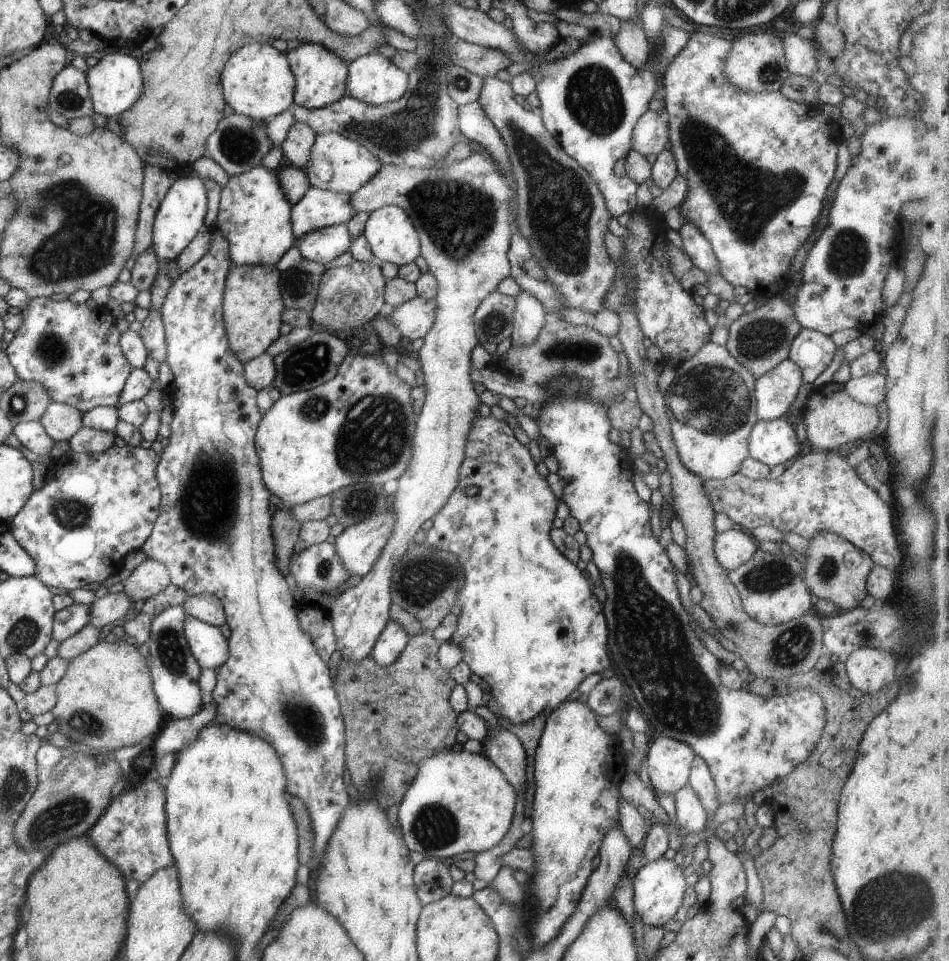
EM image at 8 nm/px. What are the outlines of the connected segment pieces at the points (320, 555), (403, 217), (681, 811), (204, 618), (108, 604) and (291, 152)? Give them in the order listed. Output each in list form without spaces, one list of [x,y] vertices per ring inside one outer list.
[[[328,541],[310,545],[301,552],[294,553],[289,569],[294,578],[293,585],[302,591],[307,591],[309,600],[319,605],[327,605],[332,592],[339,592],[339,586],[351,576],[336,552],[336,545]]]
[[[384,205],[372,211],[363,235],[380,262],[405,265],[421,254],[419,236],[411,218],[396,205]]]
[[[690,785],[675,792],[675,807],[676,820],[687,834],[704,830],[707,821],[705,806]]]
[[[212,592],[188,595],[181,605],[185,608],[187,616],[193,616],[202,622],[217,627],[227,622],[224,605]]]
[[[124,591],[108,594],[92,603],[89,623],[100,628],[106,624],[120,623],[121,620],[125,620],[128,612],[136,606],[136,602]]]
[[[295,121],[290,127],[286,138],[281,144],[283,155],[293,167],[305,170],[309,164],[312,145],[315,143],[316,133],[305,122]]]

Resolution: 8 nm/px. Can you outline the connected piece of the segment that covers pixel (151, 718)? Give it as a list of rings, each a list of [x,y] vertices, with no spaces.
[[[98,641],[92,648],[70,660],[66,674],[57,682],[57,703],[51,708],[58,732],[76,743],[79,748],[87,747],[91,751],[115,751],[124,746],[142,742],[144,738],[156,734],[162,729],[165,720],[157,696],[153,689],[148,658],[144,658],[136,648],[125,641],[109,643]]]

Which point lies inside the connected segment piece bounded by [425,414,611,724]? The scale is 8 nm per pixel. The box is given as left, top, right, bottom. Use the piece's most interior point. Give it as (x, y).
(530, 626)

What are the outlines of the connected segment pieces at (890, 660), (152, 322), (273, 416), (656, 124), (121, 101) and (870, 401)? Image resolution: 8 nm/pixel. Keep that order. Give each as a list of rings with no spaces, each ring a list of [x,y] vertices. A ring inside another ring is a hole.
[[[872,647],[857,648],[844,659],[848,678],[852,686],[864,693],[880,690],[895,679],[897,660],[891,652]]]
[[[151,310],[143,321],[140,334],[147,348],[147,354],[156,362],[164,362],[167,357],[167,340],[161,310]]]
[[[350,350],[340,363],[337,373],[328,382],[307,391],[296,391],[287,395],[281,394],[280,398],[277,398],[277,401],[264,413],[255,434],[255,447],[260,460],[262,478],[265,487],[271,494],[278,496],[286,506],[296,506],[315,498],[331,495],[335,490],[351,484],[383,485],[388,480],[399,479],[408,468],[413,453],[412,439],[419,415],[413,407],[411,386],[400,380],[400,377],[396,375],[396,369],[388,367],[382,357],[378,352],[362,356]]]
[[[648,110],[634,125],[632,138],[632,151],[658,156],[669,141],[668,123],[660,113]]]
[[[118,52],[106,54],[95,66],[88,69],[86,76],[94,113],[105,117],[120,117],[120,114],[128,110],[140,98],[143,91],[140,61],[130,54]]]
[[[881,371],[856,378],[850,377],[845,383],[845,389],[855,401],[876,407],[879,402],[885,400],[886,383],[886,377]]]

